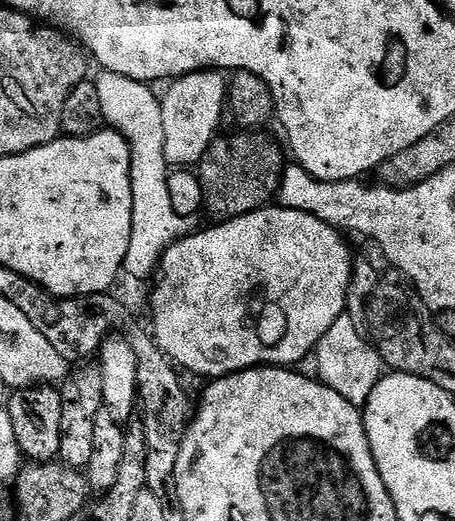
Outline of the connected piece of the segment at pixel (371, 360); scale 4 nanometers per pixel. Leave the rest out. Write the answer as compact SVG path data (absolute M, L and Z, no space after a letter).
M348 314L341 316L323 334L323 338L315 349L317 356L317 372L322 384L326 384L335 394L342 394L343 398L357 407L364 407L367 398L370 397L371 390L381 381L383 375L383 365L381 356L376 348L363 335L362 329L355 322L351 322Z

